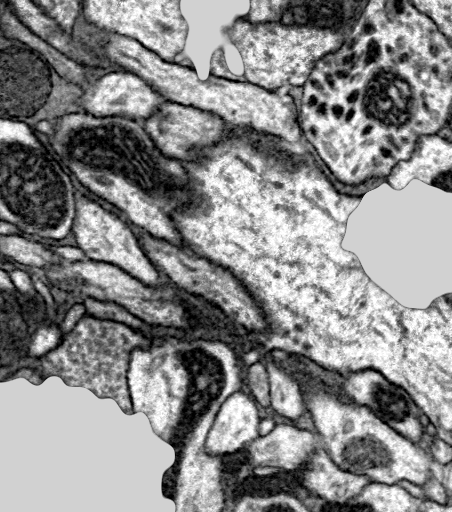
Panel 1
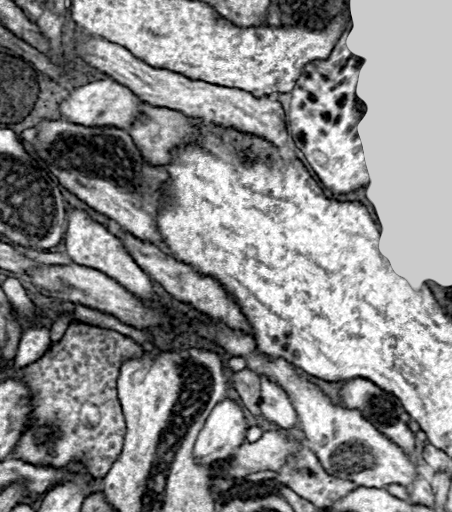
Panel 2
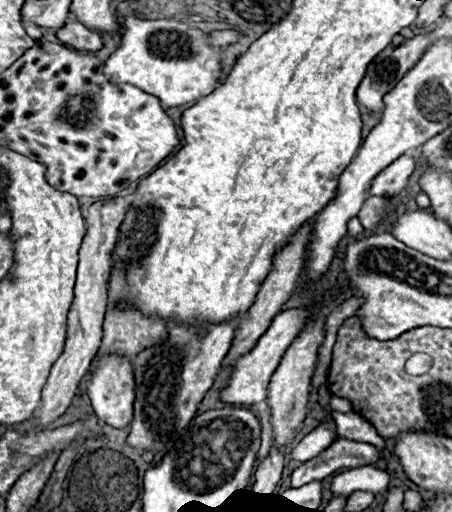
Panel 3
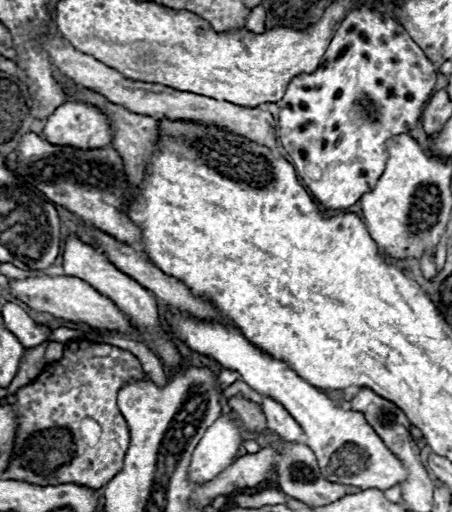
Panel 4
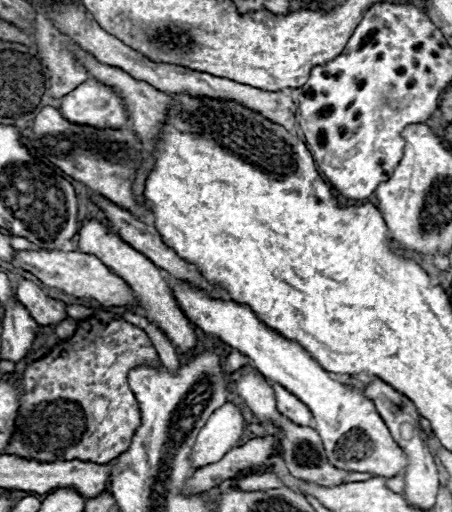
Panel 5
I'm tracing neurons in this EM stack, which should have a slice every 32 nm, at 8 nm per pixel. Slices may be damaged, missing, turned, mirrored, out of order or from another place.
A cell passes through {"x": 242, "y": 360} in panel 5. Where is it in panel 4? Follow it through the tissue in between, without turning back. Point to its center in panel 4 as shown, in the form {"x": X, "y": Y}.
{"x": 226, "y": 377}

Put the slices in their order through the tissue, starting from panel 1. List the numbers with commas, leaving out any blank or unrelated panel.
1, 2, 3, 4, 5

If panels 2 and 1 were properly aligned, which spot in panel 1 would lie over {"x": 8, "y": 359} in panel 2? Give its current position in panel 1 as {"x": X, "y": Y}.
{"x": 18, "y": 352}

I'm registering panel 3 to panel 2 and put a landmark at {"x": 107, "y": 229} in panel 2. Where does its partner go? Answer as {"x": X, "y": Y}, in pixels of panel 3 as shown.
{"x": 233, "y": 365}

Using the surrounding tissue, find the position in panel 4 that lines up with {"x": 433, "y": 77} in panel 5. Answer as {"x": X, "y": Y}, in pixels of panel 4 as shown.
{"x": 411, "y": 87}

